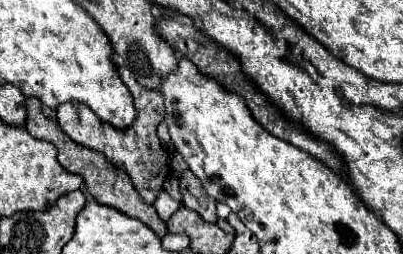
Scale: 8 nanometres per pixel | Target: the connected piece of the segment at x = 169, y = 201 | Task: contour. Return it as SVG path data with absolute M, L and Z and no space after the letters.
M161 190L159 196L157 196L157 200L153 202L153 206L155 206L155 210L159 212L159 218L167 222L167 220L171 218L171 214L173 214L181 204L175 202L175 200L165 192L165 190Z

